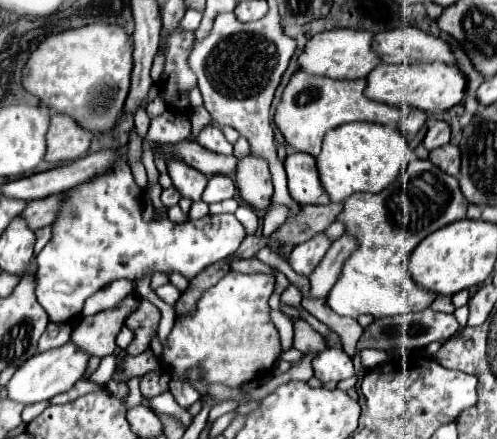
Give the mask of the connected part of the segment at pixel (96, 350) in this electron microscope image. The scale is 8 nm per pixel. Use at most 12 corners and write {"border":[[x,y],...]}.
{"border":[[132,291],[118,307],[82,317],[72,343],[106,357],[116,351],[116,335],[138,307]]}

